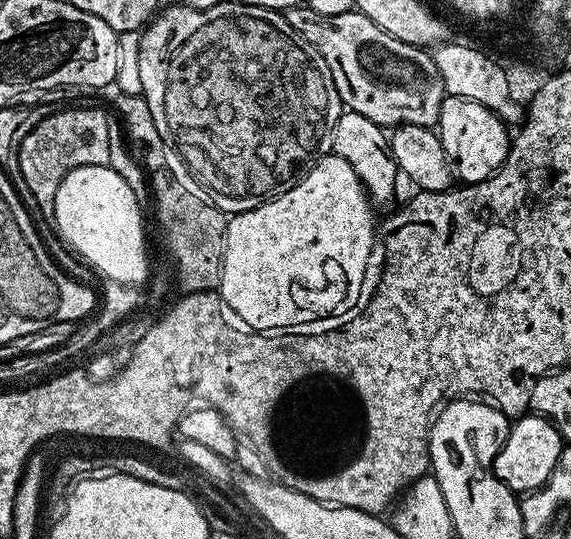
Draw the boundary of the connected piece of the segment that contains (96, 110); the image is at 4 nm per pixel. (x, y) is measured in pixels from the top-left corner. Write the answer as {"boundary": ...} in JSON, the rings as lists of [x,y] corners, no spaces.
{"boundary":[[[97,105],[93,108],[54,109],[23,140],[17,153],[16,173],[21,173],[33,202],[45,213],[53,213],[53,197],[59,184],[75,168],[108,166],[111,160],[111,141],[107,120],[109,114]]]}

